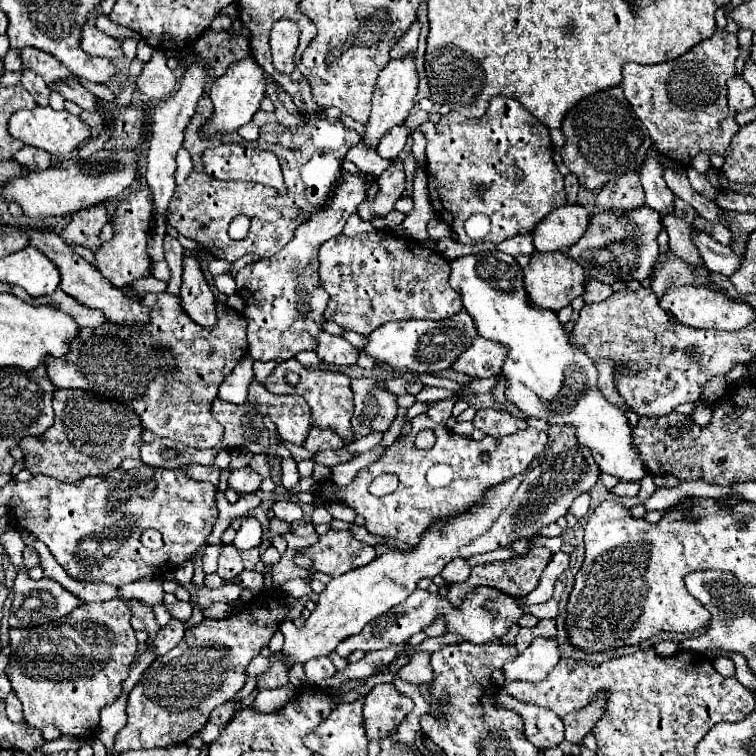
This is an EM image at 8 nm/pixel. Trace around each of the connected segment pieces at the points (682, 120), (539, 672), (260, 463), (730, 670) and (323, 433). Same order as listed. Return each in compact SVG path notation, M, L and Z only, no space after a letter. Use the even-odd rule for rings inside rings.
M716 30L712 38L698 42L684 56L668 64L664 62L664 64L654 64L654 66L642 66L642 64L624 66L622 90L626 94L626 100L632 104L636 116L648 128L652 144L662 156L686 166L686 158L692 160L700 152L708 152L708 154L726 152L728 142L740 128L734 122L736 112L728 110L728 102L726 102L726 80L736 76L736 58L738 58L736 34L728 34L726 30Z
M536 638L518 658L504 664L506 680L528 680L540 682L550 674L550 670L558 664L558 644L556 638Z
M254 454L250 468L256 470L260 476L270 476L270 466L268 466L268 458L266 454Z
M718 656L714 660L714 668L722 676L734 676L734 662L728 656Z
M312 428L308 434L308 440L304 442L304 448L310 452L324 452L324 450L338 450L342 448L346 442L344 438L340 438L334 430L330 428Z

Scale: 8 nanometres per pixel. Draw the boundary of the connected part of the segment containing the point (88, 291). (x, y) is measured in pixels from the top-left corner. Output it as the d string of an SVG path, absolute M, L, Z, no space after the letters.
M32 228L32 244L30 246L36 246L52 262L56 262L56 266L62 274L60 290L64 290L68 296L78 300L82 306L102 310L104 318L116 326L132 328L132 326L150 324L150 310L140 302L140 298L130 298L122 288L114 288L112 282L106 280L94 266L90 266L84 258L80 258L76 252L72 252L72 248L58 234L40 234L40 230Z

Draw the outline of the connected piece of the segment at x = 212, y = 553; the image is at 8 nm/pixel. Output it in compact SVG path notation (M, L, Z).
M206 546L204 548L204 556L202 556L202 568L206 574L214 574L216 572L216 562L220 556L220 546Z

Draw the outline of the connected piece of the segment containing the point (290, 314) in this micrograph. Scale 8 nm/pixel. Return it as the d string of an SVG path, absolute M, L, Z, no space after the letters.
M344 172L342 182L340 182L340 186L336 186L332 202L326 208L326 212L316 214L316 218L310 218L304 224L300 224L296 228L294 238L278 254L274 254L272 258L266 258L266 260L252 262L244 270L238 272L236 292L246 302L246 312L242 312L242 314L246 316L246 322L248 322L248 354L254 360L264 360L264 362L276 360L278 362L278 360L290 360L298 352L304 352L304 350L316 350L316 346L318 346L316 336L324 330L324 322L326 322L324 310L326 310L326 304L330 298L324 292L320 276L318 276L318 250L326 240L342 234L342 228L344 228L346 220L350 218L350 214L354 214L356 206L366 198L368 182L374 182L374 180L376 178L372 174Z

